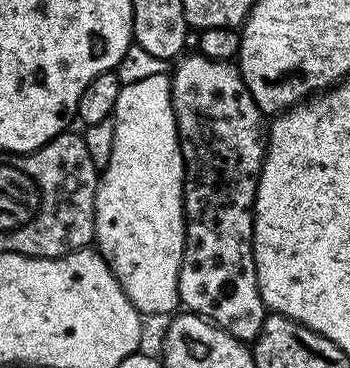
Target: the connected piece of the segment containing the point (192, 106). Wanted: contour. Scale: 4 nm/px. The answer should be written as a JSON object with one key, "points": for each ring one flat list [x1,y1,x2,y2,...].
{"points":[[196,51,190,52,176,62,171,84,177,137,181,140,185,164,185,246,183,263,179,267,179,301,188,312,205,317,235,339,252,343,256,341,267,316,253,258,253,219,257,184,265,162,267,121,251,91,247,91,240,68,233,61,220,61]]}

